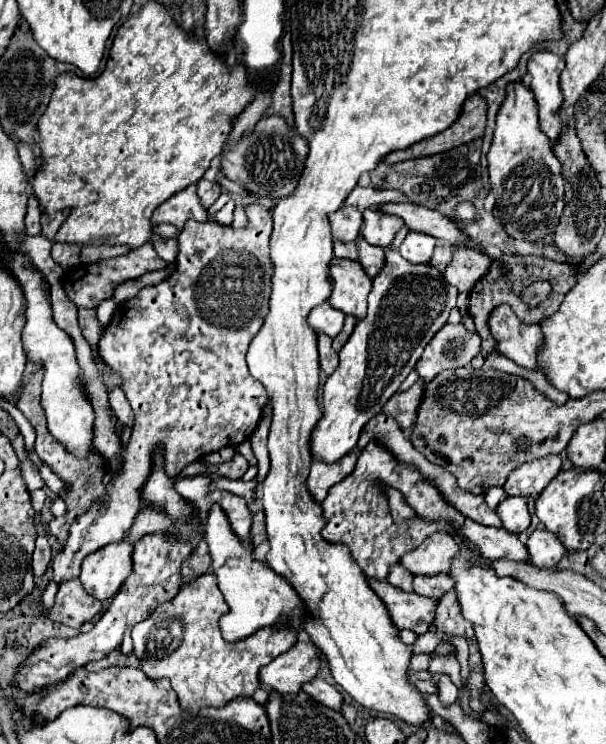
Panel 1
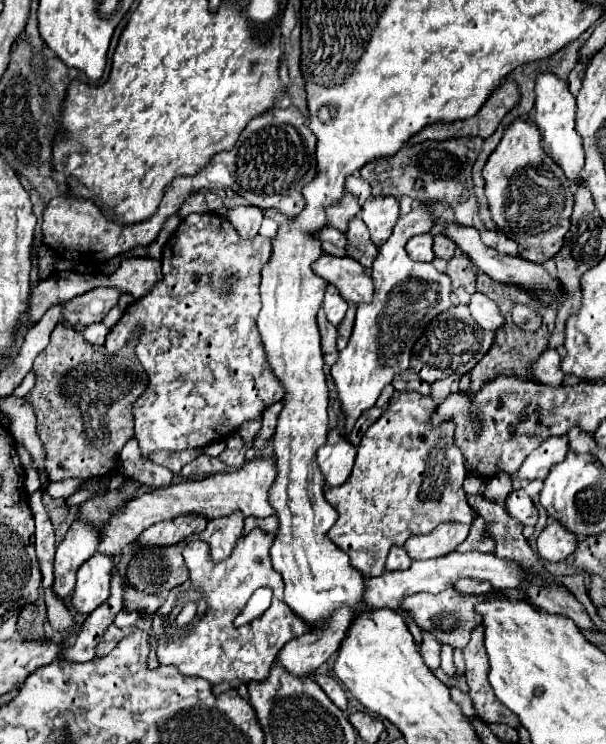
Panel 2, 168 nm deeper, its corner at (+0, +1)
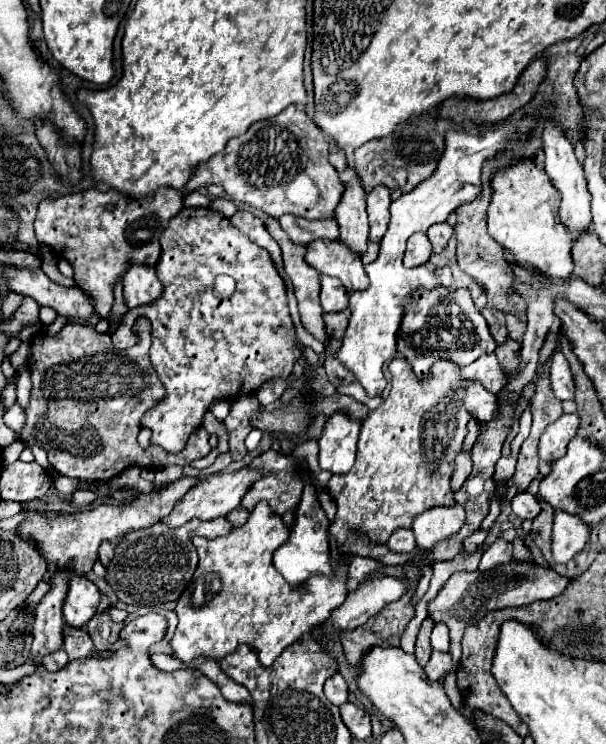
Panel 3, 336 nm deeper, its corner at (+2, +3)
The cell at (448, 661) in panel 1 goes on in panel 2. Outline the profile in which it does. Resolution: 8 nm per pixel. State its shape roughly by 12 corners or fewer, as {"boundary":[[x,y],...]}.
{"boundary":[[422,632],[420,654],[432,672],[438,670],[438,642]]}

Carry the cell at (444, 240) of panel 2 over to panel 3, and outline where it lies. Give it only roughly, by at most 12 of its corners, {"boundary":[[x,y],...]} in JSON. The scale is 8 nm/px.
{"boundary":[[448,222],[432,226],[426,234],[434,250],[446,248],[452,238]]}

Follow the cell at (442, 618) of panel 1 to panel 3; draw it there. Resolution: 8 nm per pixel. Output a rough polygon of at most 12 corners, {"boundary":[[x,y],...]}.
{"boundary":[[496,540],[480,560],[478,570],[512,560],[512,544]]}

